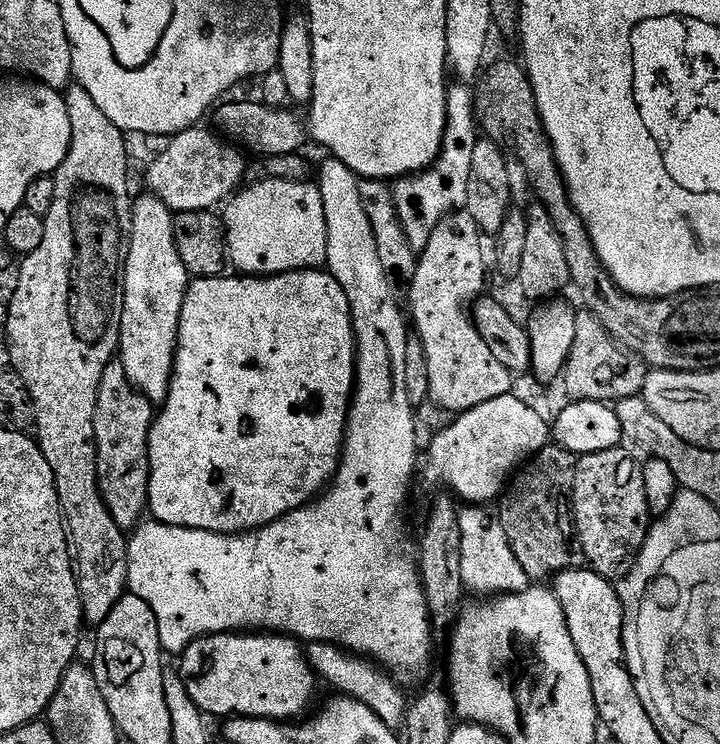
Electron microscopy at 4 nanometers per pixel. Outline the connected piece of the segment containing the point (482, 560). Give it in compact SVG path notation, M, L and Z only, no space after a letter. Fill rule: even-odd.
M476 506L467 510L469 512L460 512L460 570L465 589L469 593L477 592L480 598L495 598L528 588L526 570L518 566L518 558L514 558L514 550L510 550L506 530L502 530L499 519Z

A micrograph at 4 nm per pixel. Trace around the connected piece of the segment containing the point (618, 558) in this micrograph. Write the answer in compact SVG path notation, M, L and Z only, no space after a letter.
M623 447L602 450L600 453L581 455L576 462L576 473L572 479L570 507L574 525L574 540L578 552L584 555L583 563L598 575L615 581L623 577L633 560L644 546L650 527L650 513L646 502L646 490L642 486L641 465Z

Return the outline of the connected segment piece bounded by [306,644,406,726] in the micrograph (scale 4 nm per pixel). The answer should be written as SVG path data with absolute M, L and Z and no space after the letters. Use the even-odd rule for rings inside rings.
M308 644L306 655L308 665L311 666L313 672L323 683L325 680L330 687L336 688L332 690L365 704L383 724L396 726L403 721L406 699L404 700L403 694L400 693L399 686L392 681L395 679L385 671L378 670L375 663L355 654L349 654L334 644Z

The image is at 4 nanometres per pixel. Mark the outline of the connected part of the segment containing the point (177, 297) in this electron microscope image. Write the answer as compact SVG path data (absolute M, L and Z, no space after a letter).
M144 194L144 197L132 208L132 241L127 241L126 255L122 260L122 295L124 305L120 315L120 346L118 363L126 370L126 378L136 391L153 406L164 403L168 396L168 387L172 381L172 367L176 361L176 339L182 302L190 283L190 277L174 242L174 213L156 196Z

